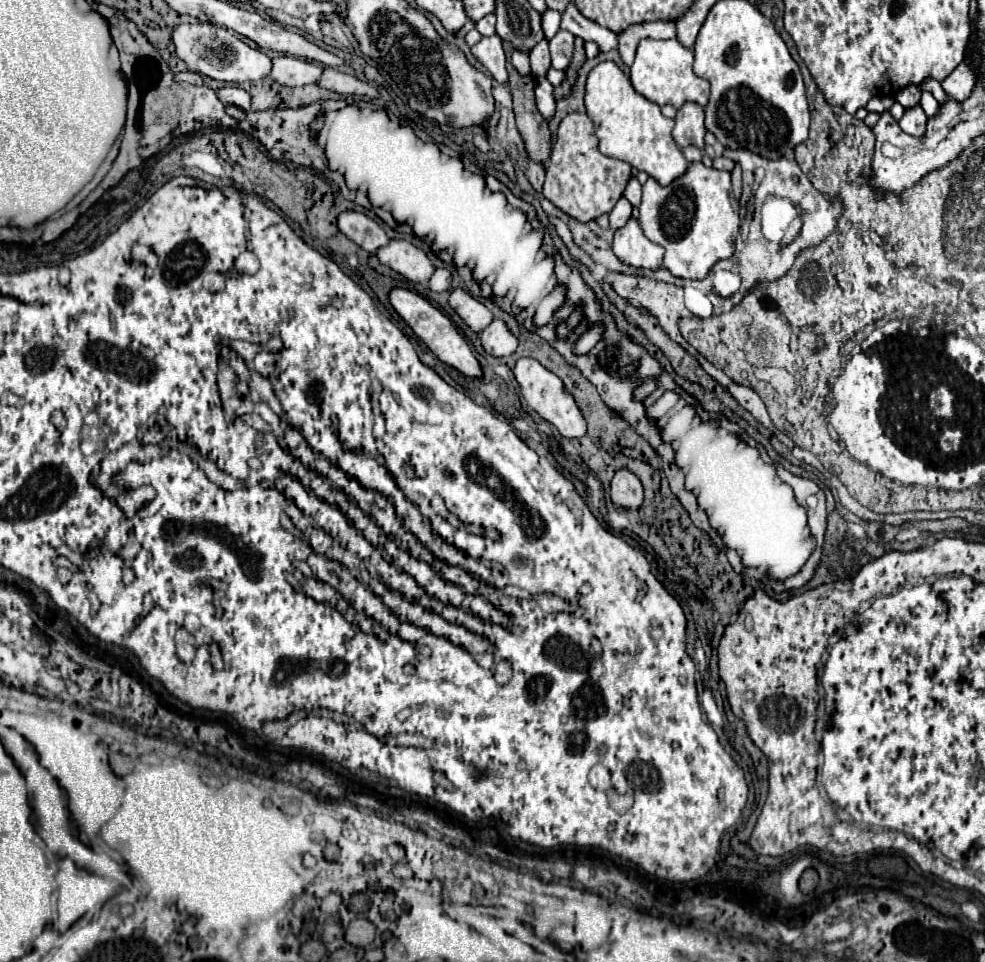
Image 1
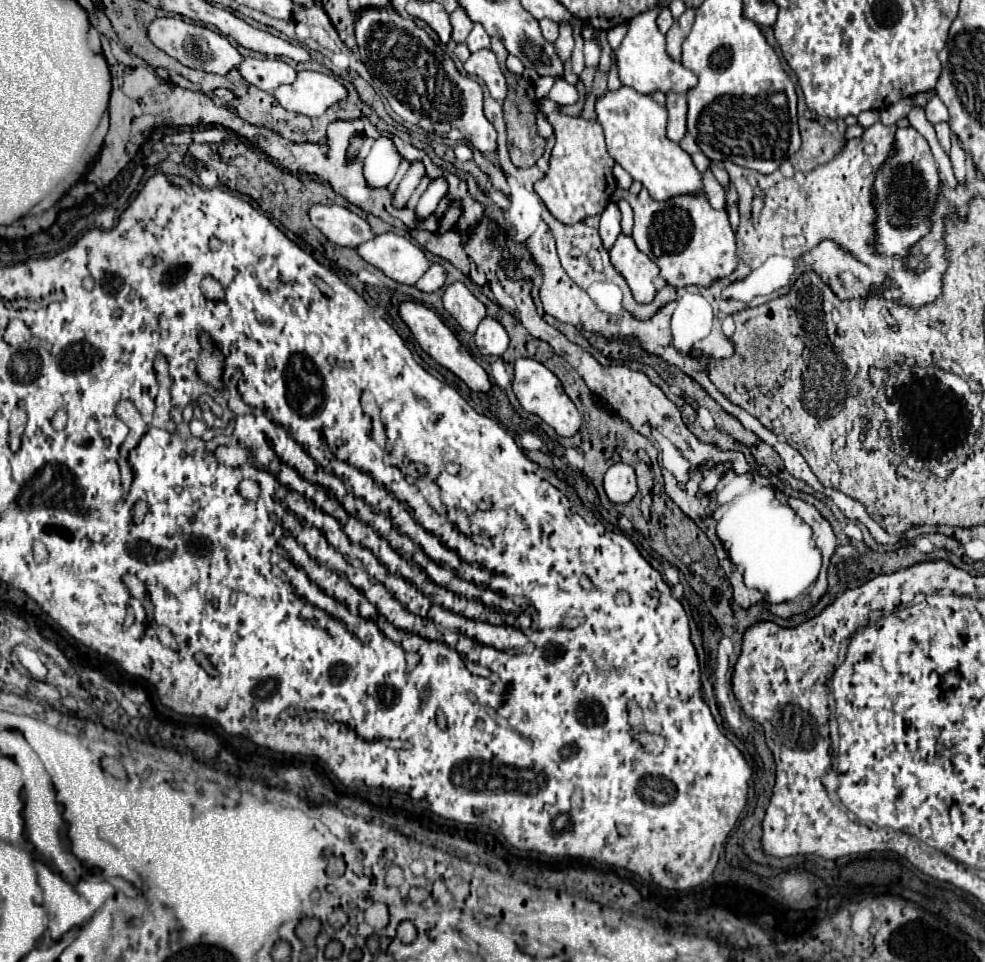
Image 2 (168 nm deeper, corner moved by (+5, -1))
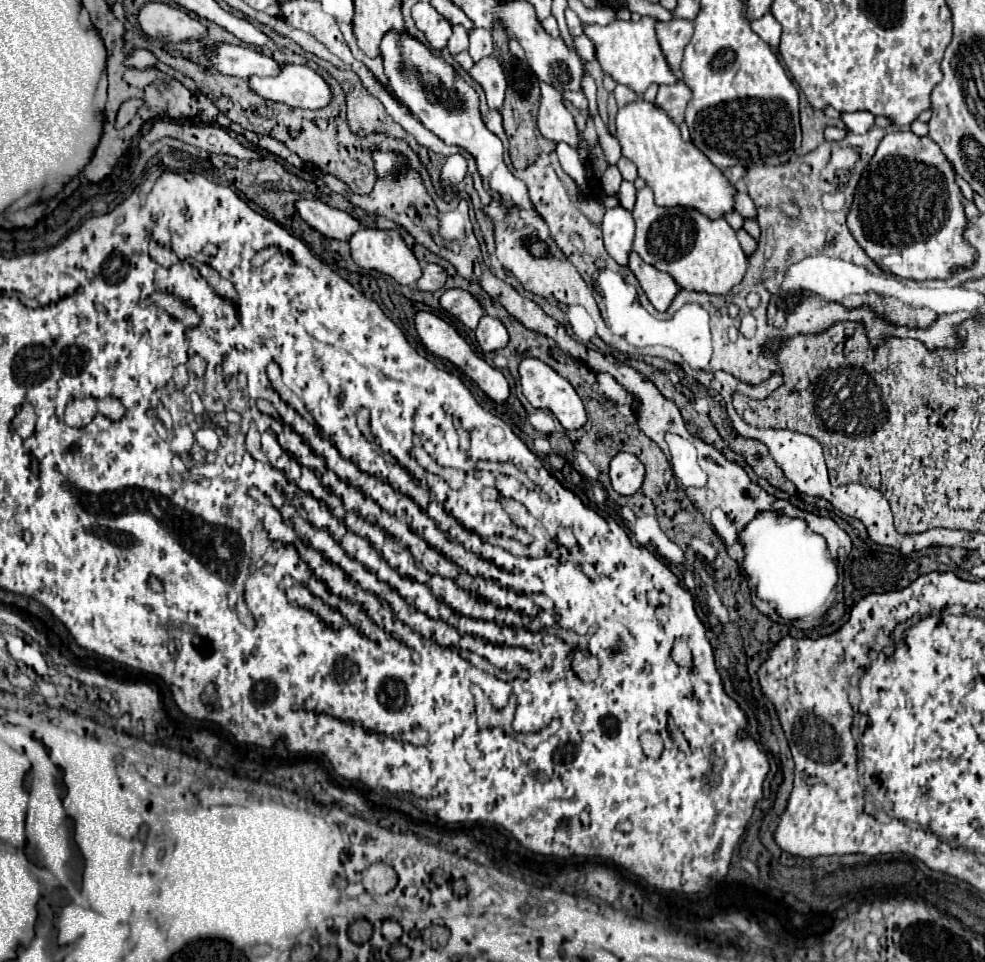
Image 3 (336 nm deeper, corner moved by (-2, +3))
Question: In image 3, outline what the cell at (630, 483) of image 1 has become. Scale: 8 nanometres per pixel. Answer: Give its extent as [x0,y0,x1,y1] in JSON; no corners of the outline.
[610,452,644,496]

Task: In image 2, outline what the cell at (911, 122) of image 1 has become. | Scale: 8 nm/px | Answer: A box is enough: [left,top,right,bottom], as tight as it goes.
[871,126,941,258]

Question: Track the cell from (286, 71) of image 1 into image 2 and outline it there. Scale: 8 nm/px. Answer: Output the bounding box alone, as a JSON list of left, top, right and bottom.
[237,58,297,92]

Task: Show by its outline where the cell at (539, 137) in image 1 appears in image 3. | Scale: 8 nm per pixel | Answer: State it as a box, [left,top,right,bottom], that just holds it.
[492,24,556,168]

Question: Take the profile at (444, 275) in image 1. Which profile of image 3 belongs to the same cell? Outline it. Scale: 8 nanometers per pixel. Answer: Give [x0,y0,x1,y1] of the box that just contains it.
[416,264,448,292]

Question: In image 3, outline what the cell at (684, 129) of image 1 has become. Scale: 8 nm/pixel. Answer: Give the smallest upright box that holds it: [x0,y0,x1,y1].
[656,82,692,124]

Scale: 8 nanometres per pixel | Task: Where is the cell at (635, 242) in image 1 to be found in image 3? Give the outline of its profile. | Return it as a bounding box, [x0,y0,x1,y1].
[628,252,680,312]

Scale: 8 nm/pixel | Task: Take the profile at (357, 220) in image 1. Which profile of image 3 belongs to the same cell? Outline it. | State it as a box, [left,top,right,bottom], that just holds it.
[296,196,360,240]

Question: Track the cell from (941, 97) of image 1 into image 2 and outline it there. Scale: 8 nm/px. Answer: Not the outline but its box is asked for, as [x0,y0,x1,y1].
[925,98,949,126]

